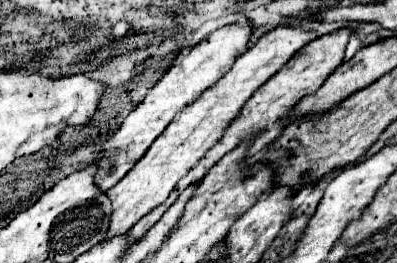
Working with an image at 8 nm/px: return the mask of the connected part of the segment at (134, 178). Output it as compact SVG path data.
M278 26L276 30L264 34L258 42L254 42L248 52L242 54L234 62L234 66L194 104L186 106L156 138L156 142L148 148L142 160L116 186L106 192L106 196L112 200L112 218L104 240L126 234L142 216L162 204L174 190L176 182L186 176L186 172L216 144L216 140L220 140L224 128L240 114L246 100L266 80L270 80L270 76L274 76L302 46L306 46L314 38L316 36L312 32L304 32L292 26Z

